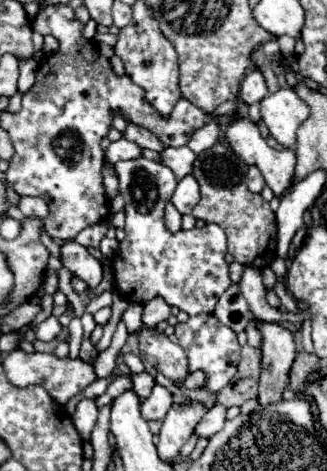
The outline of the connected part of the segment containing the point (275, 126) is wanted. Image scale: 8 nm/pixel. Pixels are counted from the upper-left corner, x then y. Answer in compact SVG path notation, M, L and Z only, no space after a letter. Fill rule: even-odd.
M278 89L260 101L262 121L270 135L284 147L296 147L296 131L310 115L310 107L294 93L294 89Z

